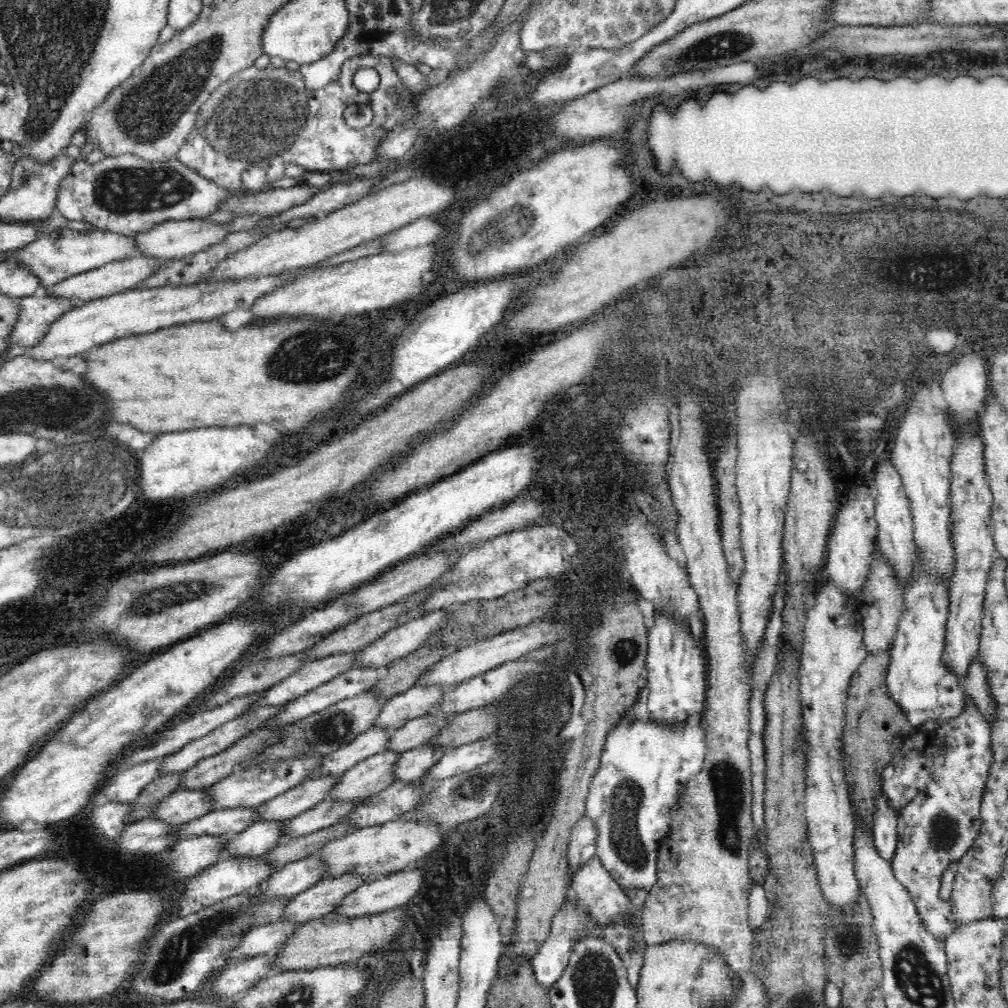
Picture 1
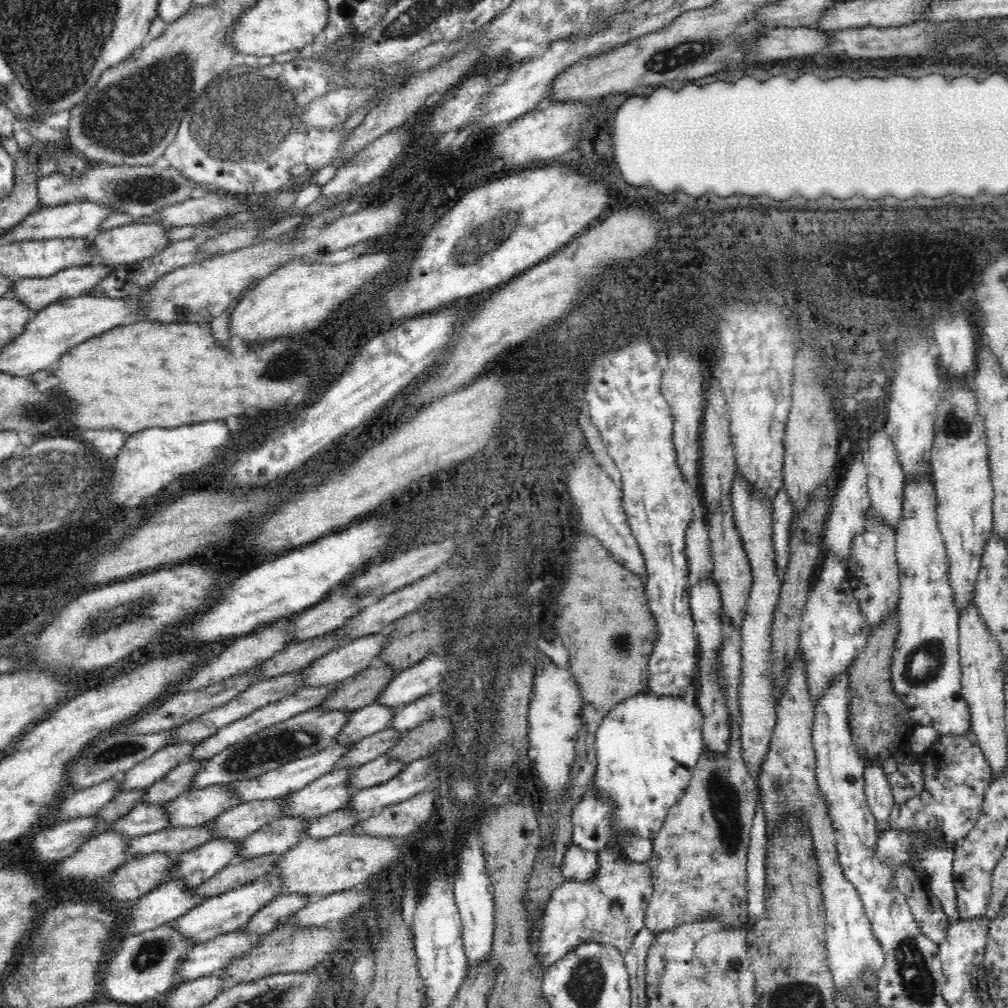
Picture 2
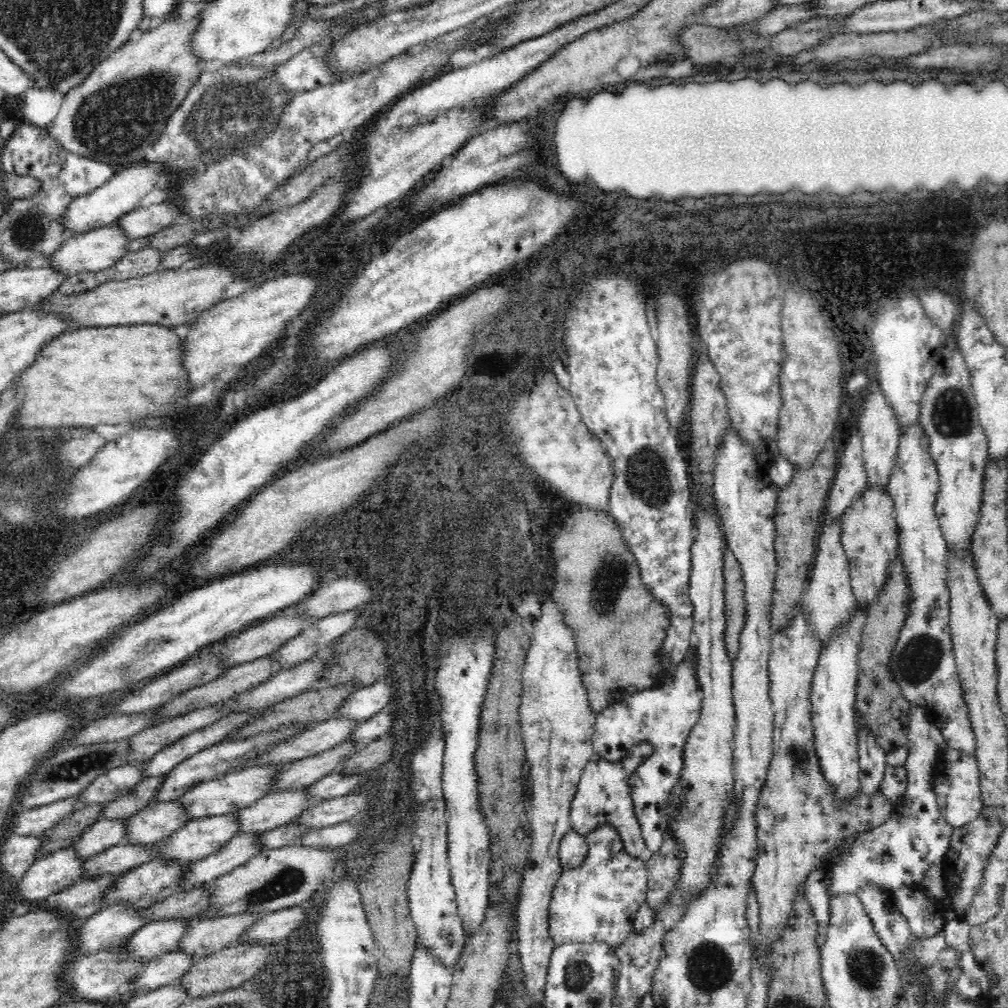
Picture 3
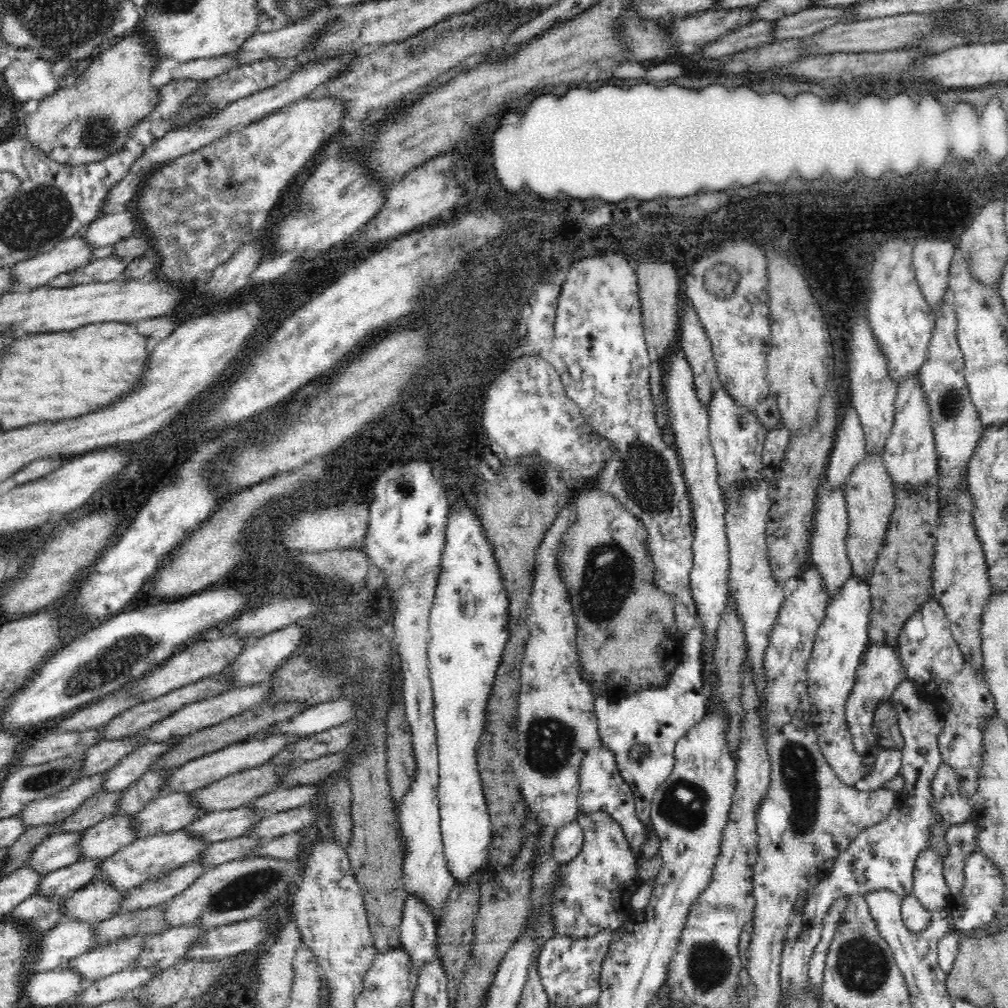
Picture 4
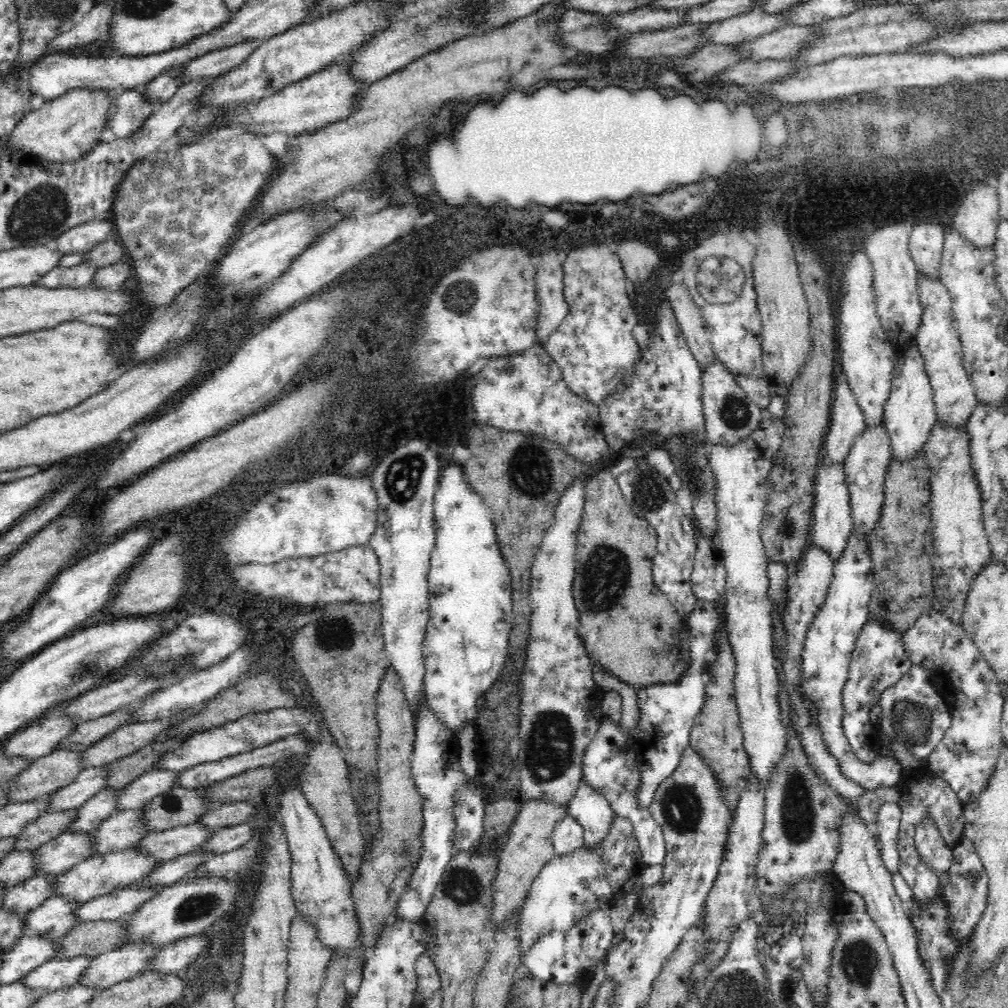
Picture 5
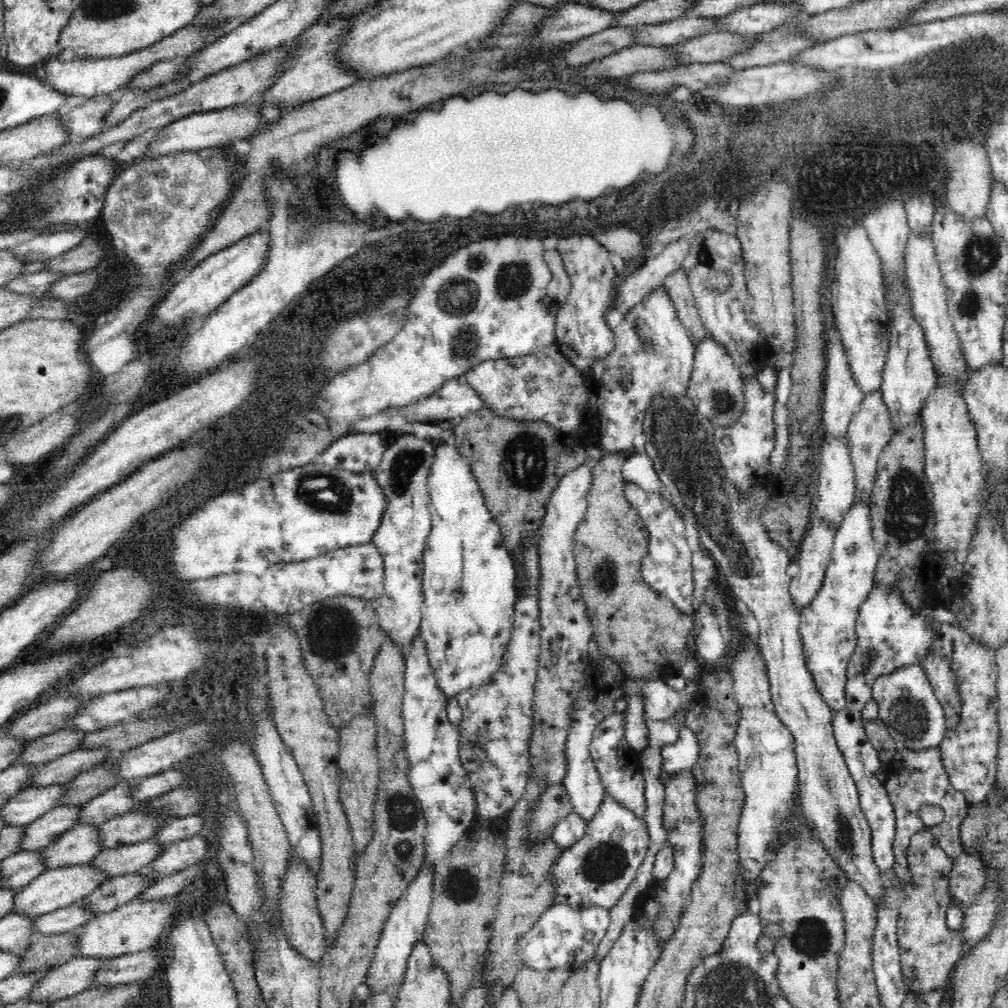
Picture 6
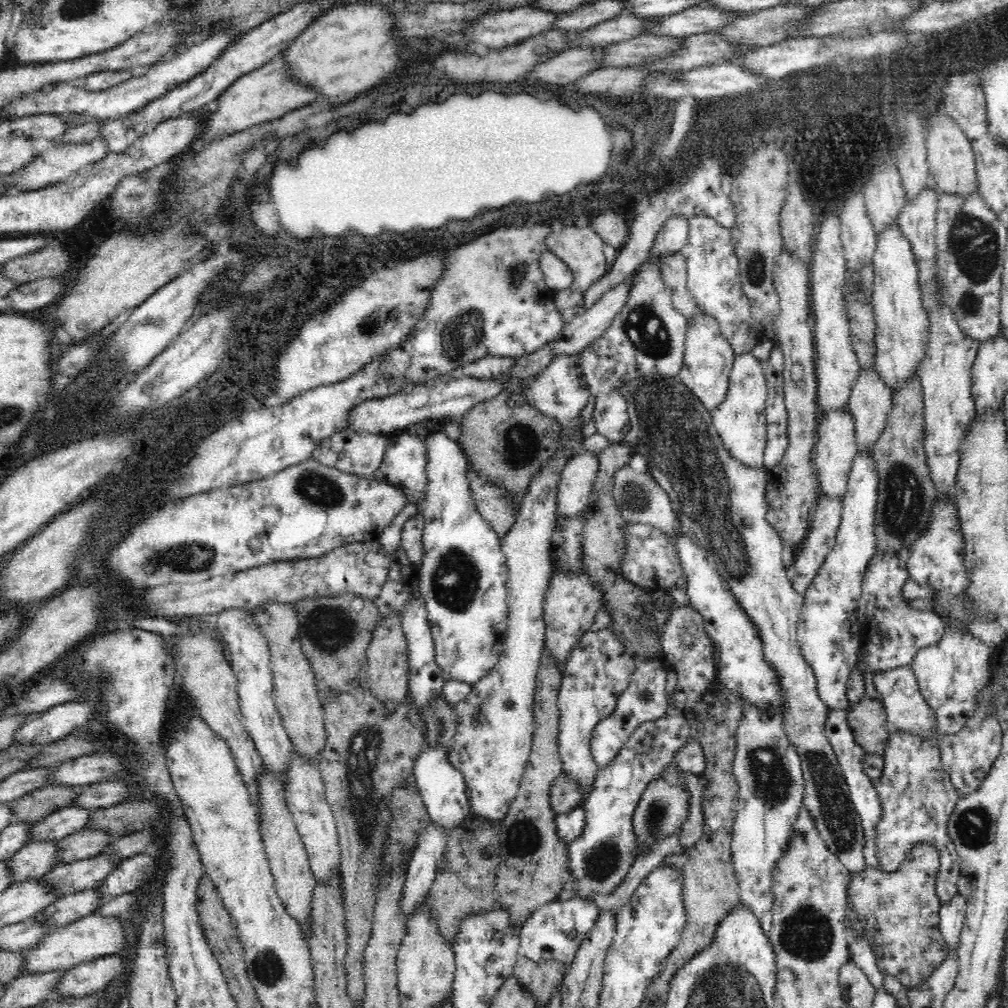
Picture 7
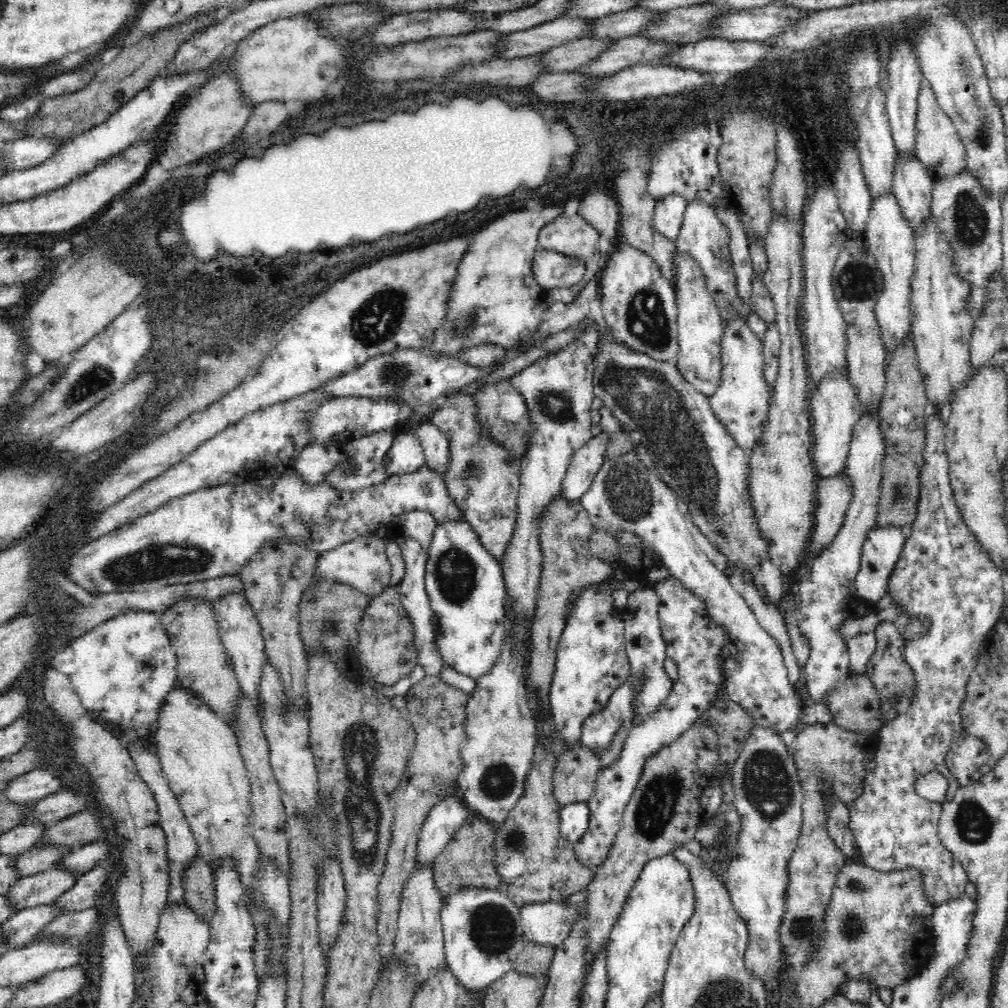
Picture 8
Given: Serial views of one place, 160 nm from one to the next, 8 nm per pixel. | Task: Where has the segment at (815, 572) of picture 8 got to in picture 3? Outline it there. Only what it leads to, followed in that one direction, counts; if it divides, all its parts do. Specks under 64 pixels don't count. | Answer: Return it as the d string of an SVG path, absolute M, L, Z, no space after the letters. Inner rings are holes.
M860 605L859 608L856 616L837 630L835 639L830 639L821 648L811 686L811 722L820 769L828 785L832 785L836 797L846 803L861 790L855 702L858 654L867 612Z

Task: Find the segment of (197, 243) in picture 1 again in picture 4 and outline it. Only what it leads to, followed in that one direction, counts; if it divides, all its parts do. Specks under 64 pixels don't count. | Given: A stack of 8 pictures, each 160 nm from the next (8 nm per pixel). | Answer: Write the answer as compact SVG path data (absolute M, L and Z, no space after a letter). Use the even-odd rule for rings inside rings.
M77 234L59 242L50 252L15 262L8 269L16 287L35 289L47 285L63 272L70 272L88 264L95 248L96 246L89 246Z

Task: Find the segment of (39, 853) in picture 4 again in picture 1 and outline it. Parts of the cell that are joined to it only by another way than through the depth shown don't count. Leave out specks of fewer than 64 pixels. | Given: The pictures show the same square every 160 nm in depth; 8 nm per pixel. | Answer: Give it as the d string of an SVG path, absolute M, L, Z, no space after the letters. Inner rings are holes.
M206 788L200 790L177 790L157 805L151 818L159 818L174 826L186 823L214 810L211 800L205 796Z

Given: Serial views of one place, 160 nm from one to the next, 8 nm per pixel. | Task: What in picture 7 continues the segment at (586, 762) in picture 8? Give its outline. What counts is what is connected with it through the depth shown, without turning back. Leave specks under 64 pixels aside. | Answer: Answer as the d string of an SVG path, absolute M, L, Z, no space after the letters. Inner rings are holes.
M564 771L552 783L550 806L555 816L582 806L582 789L580 789L580 785L570 775L566 775Z

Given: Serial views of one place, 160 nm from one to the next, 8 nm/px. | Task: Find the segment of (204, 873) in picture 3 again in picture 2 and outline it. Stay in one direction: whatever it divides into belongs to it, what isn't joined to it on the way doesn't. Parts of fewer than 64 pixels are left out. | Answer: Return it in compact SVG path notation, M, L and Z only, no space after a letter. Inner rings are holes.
M280 816L265 824L261 829L241 840L240 860L282 854L305 839L307 822L310 818L302 816Z

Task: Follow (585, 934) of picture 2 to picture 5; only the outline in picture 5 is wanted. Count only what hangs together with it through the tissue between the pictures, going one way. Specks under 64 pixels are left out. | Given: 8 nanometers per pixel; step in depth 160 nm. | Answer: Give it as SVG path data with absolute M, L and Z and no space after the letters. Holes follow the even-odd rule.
M582 780L568 803L568 811L582 825L584 849L597 849L611 829L615 814L604 795Z

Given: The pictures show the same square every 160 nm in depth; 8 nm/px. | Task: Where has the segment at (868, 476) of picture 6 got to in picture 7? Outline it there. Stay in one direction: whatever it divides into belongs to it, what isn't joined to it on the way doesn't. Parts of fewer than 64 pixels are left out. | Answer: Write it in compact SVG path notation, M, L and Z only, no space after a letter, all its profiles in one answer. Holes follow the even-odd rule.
M875 367L859 369L847 408L854 419L857 450L872 452L892 410L892 389Z

